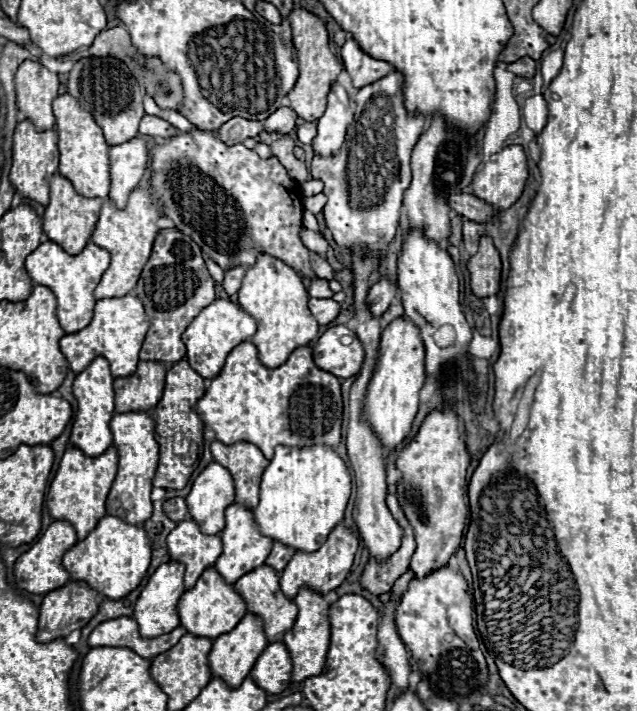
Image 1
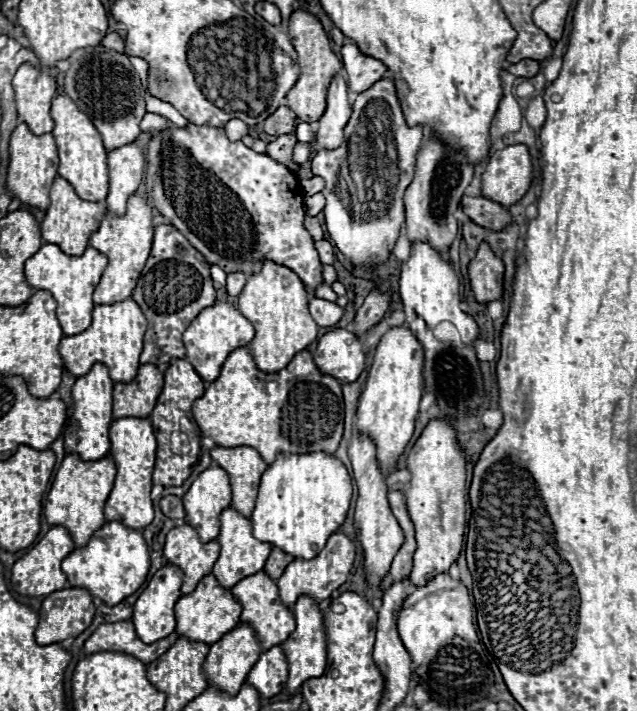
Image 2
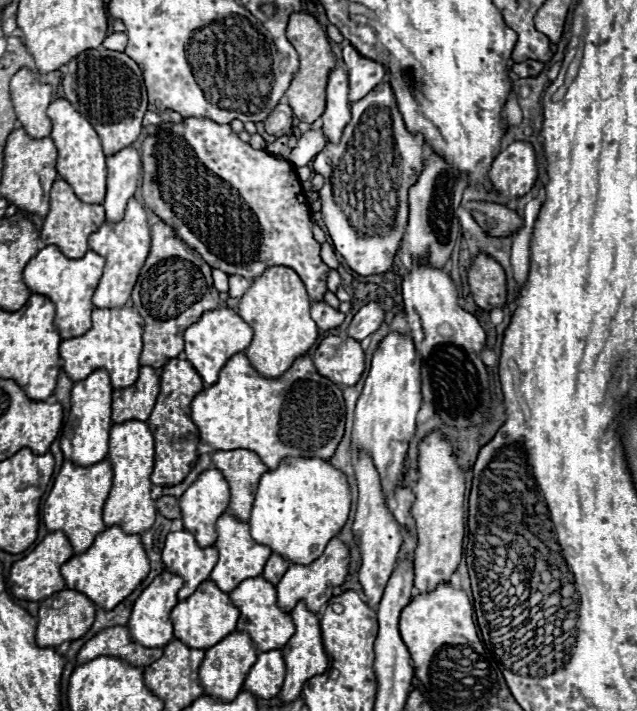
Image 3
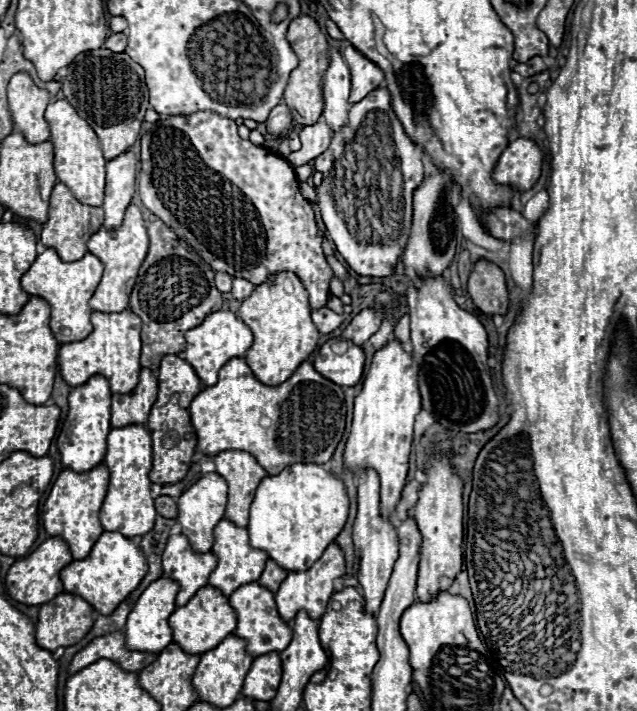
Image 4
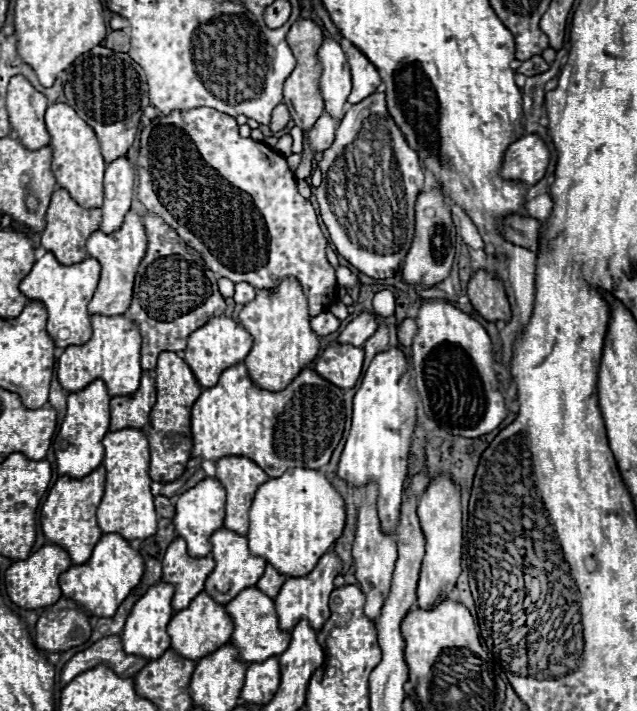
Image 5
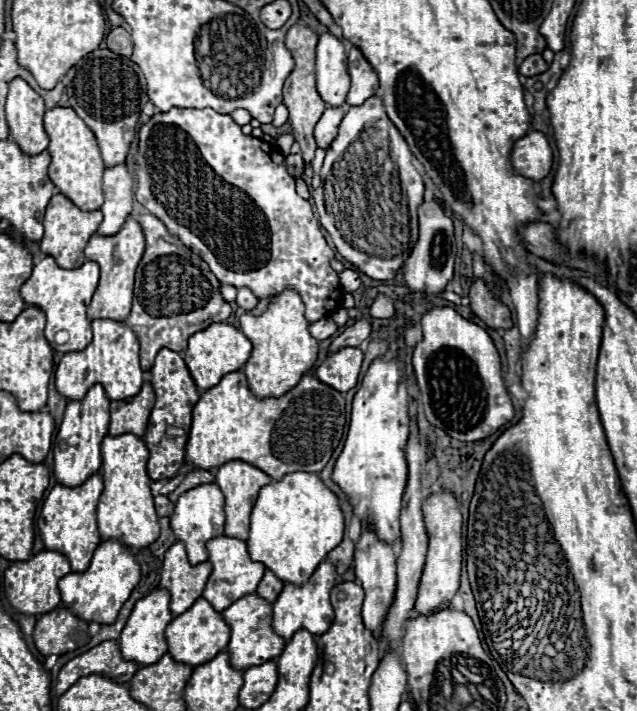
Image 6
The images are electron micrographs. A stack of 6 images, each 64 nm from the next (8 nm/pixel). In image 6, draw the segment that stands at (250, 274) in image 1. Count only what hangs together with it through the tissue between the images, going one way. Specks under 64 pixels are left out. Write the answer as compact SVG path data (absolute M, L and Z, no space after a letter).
M292 288L276 296L260 298L256 308L240 316L240 330L248 334L254 346L248 362L244 364L244 372L248 386L256 396L276 398L286 394L292 386L296 386L296 382L300 382L302 374L306 374L306 370L314 366L318 356L318 340L310 336L308 326L310 324L304 316L304 302Z

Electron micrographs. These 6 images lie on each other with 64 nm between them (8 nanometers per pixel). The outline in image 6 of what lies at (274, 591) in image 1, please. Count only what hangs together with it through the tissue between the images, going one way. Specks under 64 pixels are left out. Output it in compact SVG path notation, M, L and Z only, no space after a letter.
M252 592L252 594L246 594L244 598L236 600L222 614L224 614L224 620L228 622L228 626L232 628L232 636L226 646L226 652L230 654L230 662L236 670L246 670L248 666L264 664L282 654L286 640L272 630L272 604L268 600L264 600L256 592Z

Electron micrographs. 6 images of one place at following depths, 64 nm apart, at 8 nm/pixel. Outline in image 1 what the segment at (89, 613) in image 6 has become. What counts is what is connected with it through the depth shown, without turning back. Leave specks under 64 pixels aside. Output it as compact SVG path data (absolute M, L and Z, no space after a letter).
M104 516L84 540L76 542L64 554L64 568L70 572L72 580L86 582L90 588L110 600L120 600L138 588L146 576L146 570L150 566L150 552L152 546L144 526L126 524L118 516Z

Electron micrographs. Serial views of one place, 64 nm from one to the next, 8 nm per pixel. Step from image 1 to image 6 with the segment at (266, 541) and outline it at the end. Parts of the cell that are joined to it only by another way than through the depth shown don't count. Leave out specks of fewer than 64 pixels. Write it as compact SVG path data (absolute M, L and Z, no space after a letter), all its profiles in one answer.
M216 536L216 538L212 538L206 544L206 548L208 548L208 560L212 564L212 574L210 574L208 582L206 582L206 588L204 588L202 596L218 612L222 612L224 608L228 608L232 602L236 602L244 594L256 592L256 586L258 586L260 578L266 572L266 566L262 562L250 560L250 554L248 554L248 548L246 548L244 540L230 538L230 536Z

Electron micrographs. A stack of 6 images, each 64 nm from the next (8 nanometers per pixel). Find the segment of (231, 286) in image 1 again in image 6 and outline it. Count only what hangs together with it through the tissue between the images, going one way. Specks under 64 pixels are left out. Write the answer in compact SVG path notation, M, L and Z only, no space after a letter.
M238 288L238 296L236 296L236 304L244 310L252 310L252 306L256 306L258 298L252 294L250 288Z

